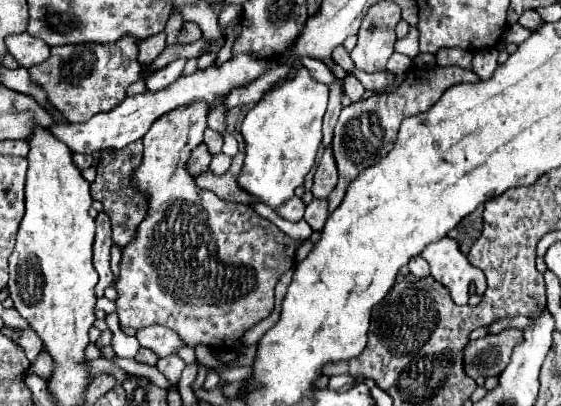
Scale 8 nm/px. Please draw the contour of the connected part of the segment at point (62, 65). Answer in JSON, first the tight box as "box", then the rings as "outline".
{"box":[29,38,141,122],"outline":[[[123,38],[121,42],[115,42],[113,46],[53,46],[51,48],[51,56],[37,66],[29,68],[29,78],[41,86],[47,94],[47,102],[57,108],[67,122],[85,122],[89,120],[93,114],[99,112],[107,112],[111,108],[115,108],[123,98],[125,98],[125,90],[129,84],[133,84],[135,80],[139,80],[139,72],[141,72],[141,64],[137,62],[137,48],[139,44],[133,42],[133,38]]]}

